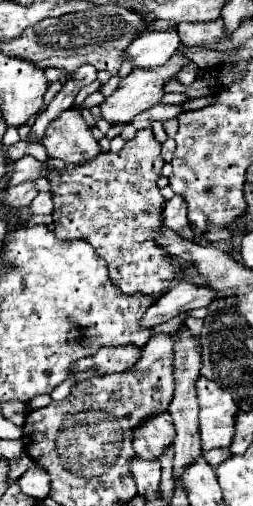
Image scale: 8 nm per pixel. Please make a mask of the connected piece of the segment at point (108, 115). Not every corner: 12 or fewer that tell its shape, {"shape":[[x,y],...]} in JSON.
{"shape":[[188,62],[134,68],[100,104],[102,120],[130,122],[164,96],[164,82]]}

